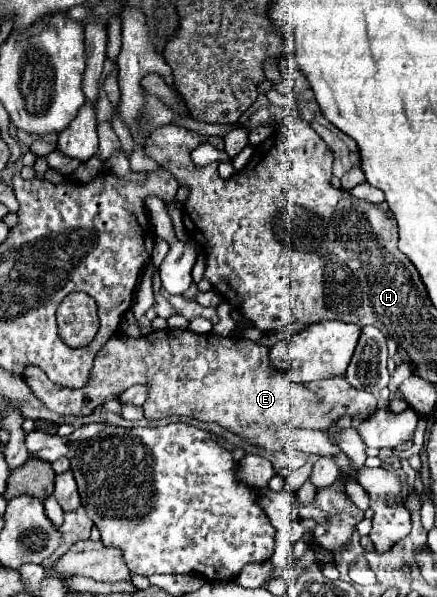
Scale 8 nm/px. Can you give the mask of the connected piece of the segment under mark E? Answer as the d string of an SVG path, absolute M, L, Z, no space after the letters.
M172 328L140 338L110 338L96 354L90 382L80 390L70 390L50 382L38 366L26 366L24 380L34 396L58 414L76 414L76 402L82 406L82 394L106 394L106 400L110 400L134 384L150 384L150 394L144 402L144 416L148 420L160 420L176 414L192 416L204 422L220 422L230 432L268 450L282 448L286 444L288 430L328 430L340 416L366 420L376 412L376 398L368 392L352 388L346 378L292 384L284 374L270 368L268 348L258 342L236 336L198 335L190 330Z

